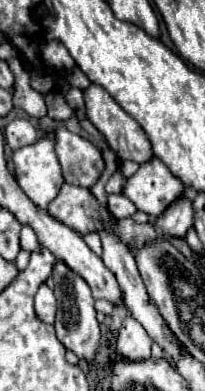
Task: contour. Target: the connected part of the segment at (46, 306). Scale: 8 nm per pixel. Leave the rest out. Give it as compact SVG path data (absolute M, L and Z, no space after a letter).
M43 283L35 295L35 313L41 321L45 323L53 323L55 321L55 311L57 311L57 303L55 303L55 295L53 291Z

